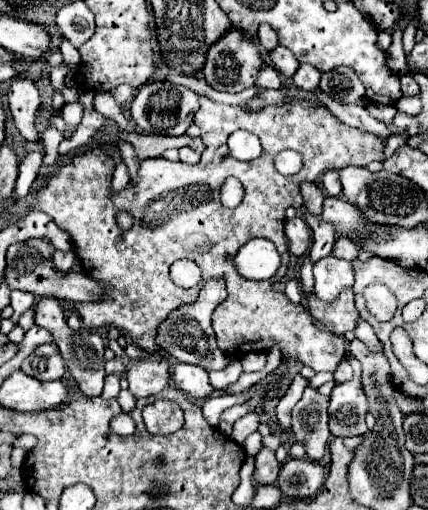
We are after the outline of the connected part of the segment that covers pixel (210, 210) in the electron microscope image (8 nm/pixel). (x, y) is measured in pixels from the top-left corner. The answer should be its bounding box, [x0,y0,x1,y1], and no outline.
[31,96,385,398]

